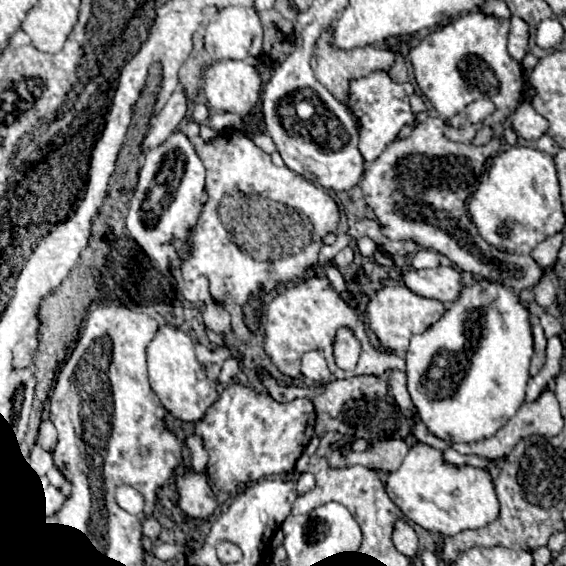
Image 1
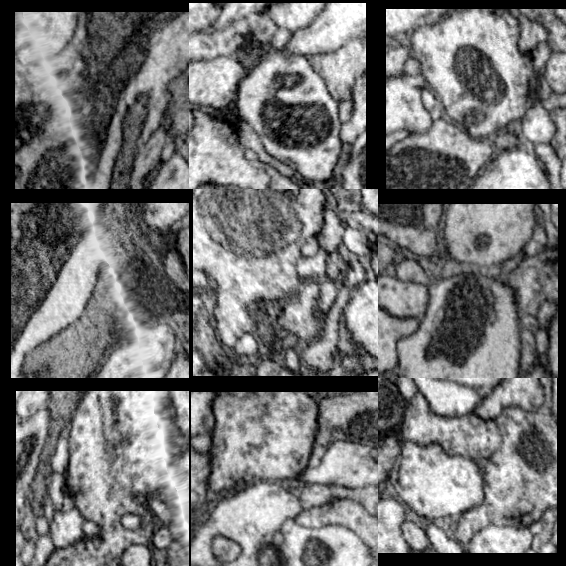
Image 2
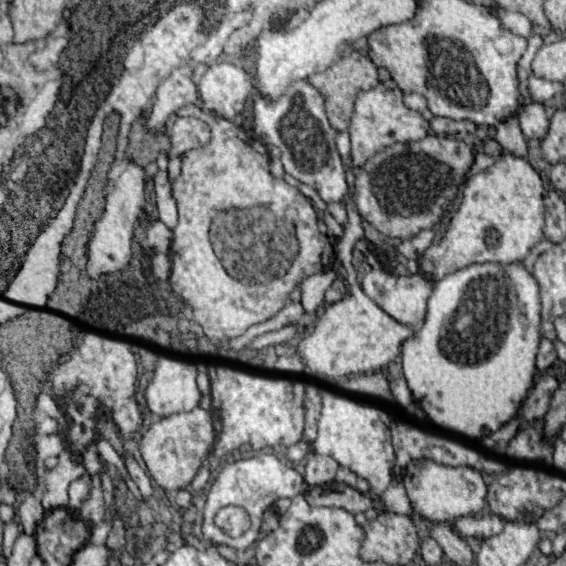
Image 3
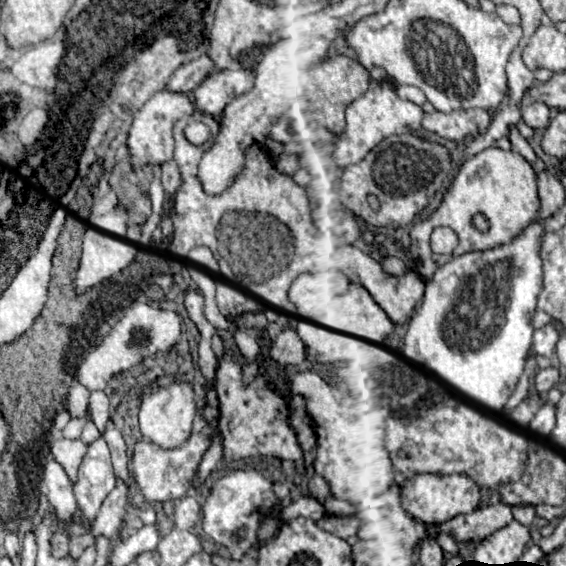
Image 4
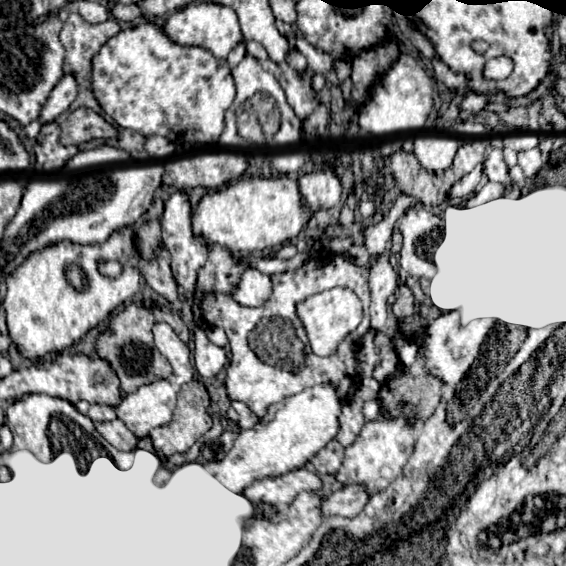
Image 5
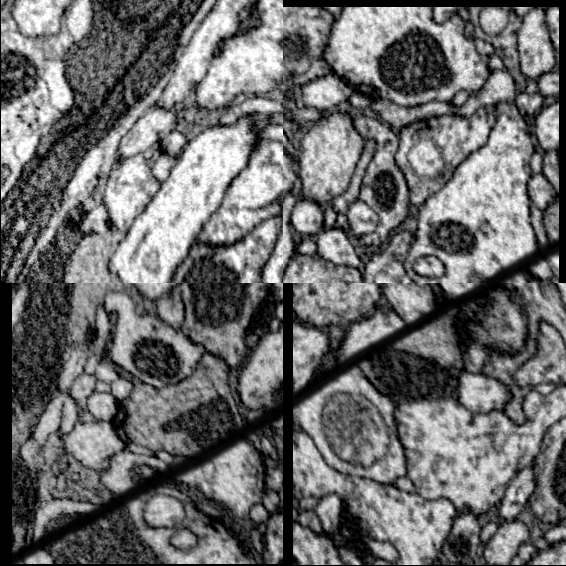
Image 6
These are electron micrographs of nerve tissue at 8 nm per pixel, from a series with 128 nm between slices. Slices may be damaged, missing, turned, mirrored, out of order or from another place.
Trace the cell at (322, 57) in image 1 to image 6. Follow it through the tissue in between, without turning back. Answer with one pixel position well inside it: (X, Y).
(329, 154)

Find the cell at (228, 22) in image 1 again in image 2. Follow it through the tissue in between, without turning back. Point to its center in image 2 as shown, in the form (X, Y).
(204, 46)

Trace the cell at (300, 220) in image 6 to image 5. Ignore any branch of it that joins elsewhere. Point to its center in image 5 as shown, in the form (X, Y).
(209, 357)

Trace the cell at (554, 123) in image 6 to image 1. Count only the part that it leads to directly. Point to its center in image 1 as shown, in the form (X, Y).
(531, 126)

